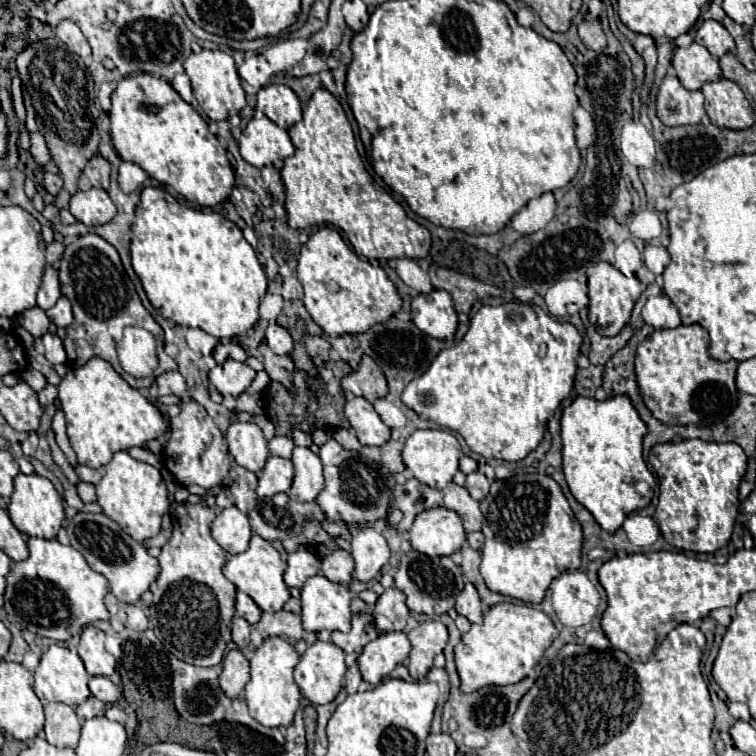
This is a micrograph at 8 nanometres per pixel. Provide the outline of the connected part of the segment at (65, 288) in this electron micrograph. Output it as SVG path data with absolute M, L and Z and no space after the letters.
M84 234L76 238L76 242L66 244L66 250L60 258L60 290L70 300L74 322L68 326L68 336L64 340L64 348L68 354L68 364L78 368L84 366L92 358L102 358L114 366L114 370L124 376L124 370L116 358L116 344L122 340L122 330L126 326L142 326L152 332L158 340L158 358L160 366L154 376L178 370L176 362L164 352L164 332L150 316L150 312L142 306L132 280L128 278L120 256L112 244L108 244L98 234Z

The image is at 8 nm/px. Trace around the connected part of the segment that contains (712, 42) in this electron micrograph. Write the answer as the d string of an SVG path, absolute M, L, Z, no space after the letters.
M704 20L702 26L696 32L696 42L706 46L708 52L714 58L724 56L726 52L736 52L734 46L734 38L730 36L730 32L716 20Z

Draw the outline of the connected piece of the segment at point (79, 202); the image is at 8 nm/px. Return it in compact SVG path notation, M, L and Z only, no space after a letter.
M90 188L86 192L78 190L70 198L68 210L72 212L72 216L78 222L82 222L86 226L106 224L116 216L116 206L112 204L112 200L104 188Z

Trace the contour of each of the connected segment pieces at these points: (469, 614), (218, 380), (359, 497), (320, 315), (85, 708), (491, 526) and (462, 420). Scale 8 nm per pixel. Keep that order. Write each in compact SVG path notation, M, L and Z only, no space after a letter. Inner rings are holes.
M466 582L464 590L456 598L456 612L466 616L470 622L482 622L482 606L480 606L480 596L478 590L472 582Z
M226 360L222 366L216 366L214 370L210 370L208 380L224 398L236 398L252 384L254 376L256 372L248 364Z
M334 438L320 446L320 460L324 466L324 490L318 494L316 502L324 510L328 522L344 520L348 526L374 524L386 516L388 510L388 488L384 470L360 452L342 448Z
M336 228L314 232L300 250L298 280L304 288L304 306L312 320L326 336L360 334L374 324L386 322L402 308L402 298L382 268L374 268L366 258L360 258L342 240Z
M90 696L84 704L80 704L80 706L76 708L76 714L80 716L80 724L82 724L82 726L88 718L104 716L104 712L106 712L106 704L100 702L100 700L94 698L94 696Z
M518 472L506 480L494 480L490 494L480 500L480 510L484 514L482 532L486 536L480 574L492 592L538 604L556 576L580 568L582 526L554 478ZM574 522L576 540L572 536Z
M508 302L500 306L482 306L472 318L462 342L439 352L430 368L404 388L402 402L420 418L428 418L458 432L472 452L484 458L518 462L540 444L548 416L570 396L580 344L582 336L572 324L550 318L536 304Z

